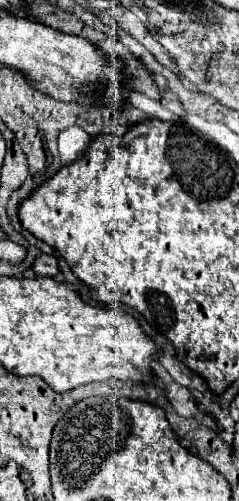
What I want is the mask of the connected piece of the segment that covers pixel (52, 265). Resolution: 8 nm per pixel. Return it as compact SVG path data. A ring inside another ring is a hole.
M39 255L35 261L33 261L33 271L37 275L47 275L47 277L55 277L59 273L59 267L57 267L57 259L51 257L51 255Z

